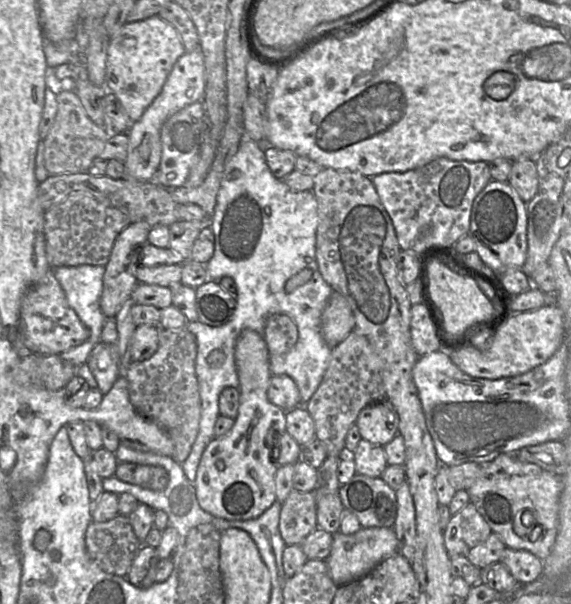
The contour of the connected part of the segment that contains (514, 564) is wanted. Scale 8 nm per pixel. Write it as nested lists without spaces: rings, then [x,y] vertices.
[[[505,547],[500,557],[512,576],[521,584],[533,582],[543,574],[542,560],[527,550]]]

